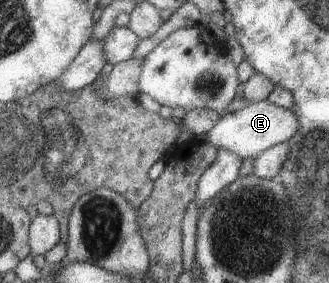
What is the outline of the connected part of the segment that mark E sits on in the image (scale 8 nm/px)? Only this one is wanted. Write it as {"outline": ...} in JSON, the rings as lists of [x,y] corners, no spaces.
{"outline":[[[265,99],[250,103],[248,106],[242,104],[233,106],[230,111],[222,113],[219,120],[213,124],[213,128],[200,139],[216,150],[233,152],[242,161],[245,158],[253,158],[276,144],[287,142],[297,132],[297,128],[299,128],[299,122],[293,110],[279,108]]]}

